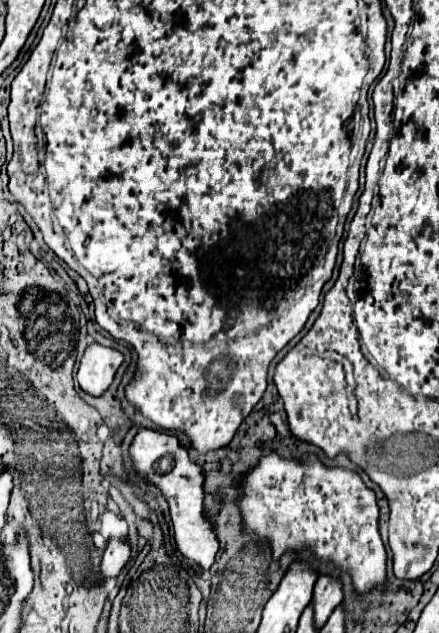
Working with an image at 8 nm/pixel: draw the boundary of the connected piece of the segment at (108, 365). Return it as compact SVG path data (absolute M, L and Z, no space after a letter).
M90 344L80 360L76 380L90 396L102 396L110 388L122 362L122 352L100 344Z

